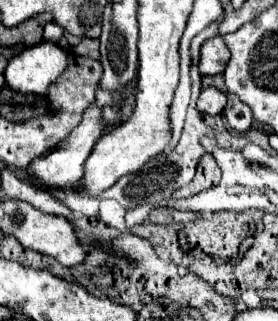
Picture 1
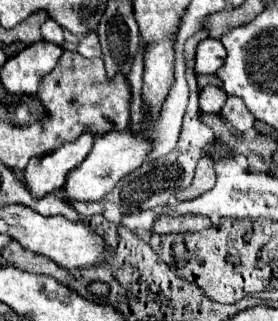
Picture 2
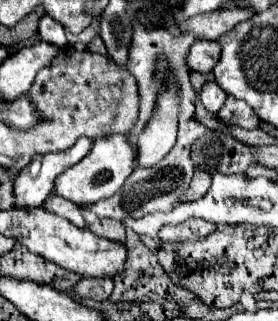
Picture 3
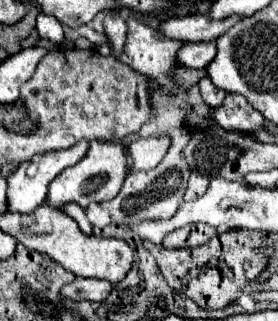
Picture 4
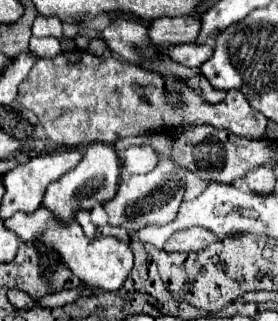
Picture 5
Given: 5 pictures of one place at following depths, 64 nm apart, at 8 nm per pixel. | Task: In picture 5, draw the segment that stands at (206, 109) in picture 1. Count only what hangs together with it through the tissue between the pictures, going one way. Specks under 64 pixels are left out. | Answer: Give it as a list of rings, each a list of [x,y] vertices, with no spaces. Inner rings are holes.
[[[204,76],[200,78],[200,88],[202,88],[202,98],[204,98],[206,102],[210,102],[210,104],[222,102],[224,96],[226,96],[224,90],[216,90],[216,88],[212,88],[212,84],[208,84],[208,80],[206,80]]]

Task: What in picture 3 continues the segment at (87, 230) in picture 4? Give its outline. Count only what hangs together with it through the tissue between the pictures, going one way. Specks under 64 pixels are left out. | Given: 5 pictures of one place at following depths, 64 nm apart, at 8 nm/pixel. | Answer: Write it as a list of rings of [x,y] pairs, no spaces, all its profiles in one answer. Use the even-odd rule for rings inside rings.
[[[52,194],[52,196],[48,196],[48,200],[46,200],[42,206],[48,208],[48,212],[56,212],[56,214],[68,218],[72,224],[76,224],[76,226],[80,226],[80,228],[86,226],[80,208],[78,208],[76,204],[72,204],[72,202],[68,202],[68,200],[64,200],[64,198],[58,198],[58,196]]]

